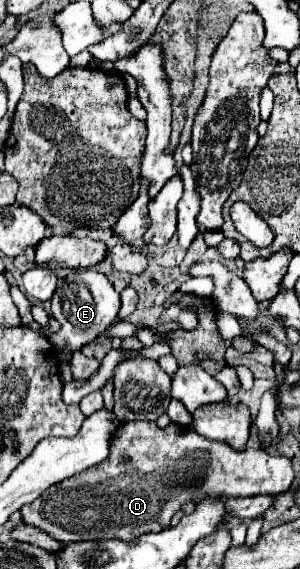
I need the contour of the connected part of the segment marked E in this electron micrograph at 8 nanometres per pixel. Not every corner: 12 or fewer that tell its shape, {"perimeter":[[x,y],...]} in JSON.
{"perimeter":[[78,269],[50,301],[58,351],[80,351],[116,321],[118,291]]}

